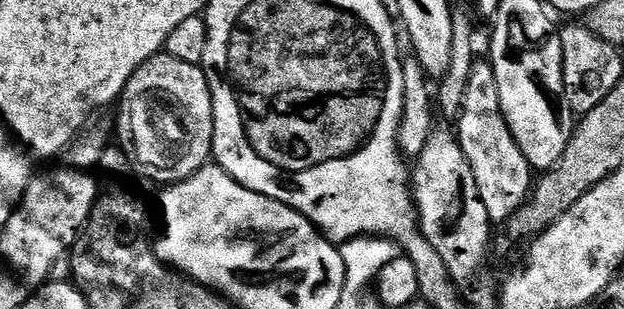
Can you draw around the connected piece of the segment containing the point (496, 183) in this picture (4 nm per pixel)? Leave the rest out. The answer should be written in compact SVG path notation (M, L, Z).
M476 59L472 66L457 124L456 139L469 161L490 220L493 224L505 224L528 201L535 185L535 174L502 113L495 72L486 59Z

